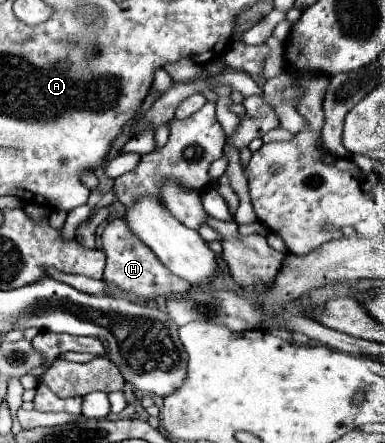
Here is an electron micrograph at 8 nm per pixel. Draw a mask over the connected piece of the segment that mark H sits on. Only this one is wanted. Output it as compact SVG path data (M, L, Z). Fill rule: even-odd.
M125 219L109 221L101 235L101 241L103 241L103 251L107 255L103 279L109 283L115 283L121 291L133 293L145 301L153 301L157 297L171 297L171 295L185 293L191 289L191 285L187 281L171 275L171 271L167 271L167 267L163 267L163 263L159 263L157 255L147 245L143 245L143 241L139 241L139 239L135 239L135 235L131 235L131 229L127 227Z

